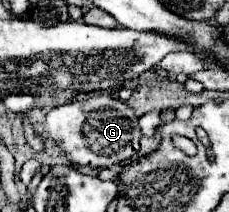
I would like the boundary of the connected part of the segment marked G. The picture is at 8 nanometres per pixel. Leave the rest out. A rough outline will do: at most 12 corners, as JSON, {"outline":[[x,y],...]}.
{"outline":[[109,95],[55,107],[45,131],[77,165],[139,153],[135,111]]}

